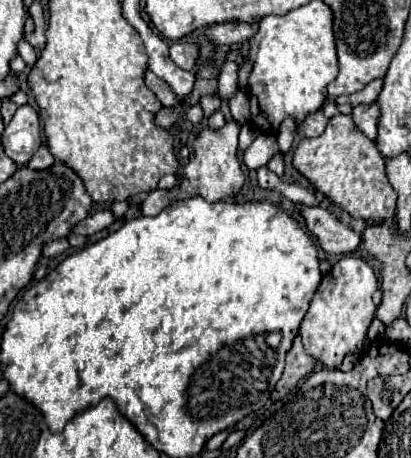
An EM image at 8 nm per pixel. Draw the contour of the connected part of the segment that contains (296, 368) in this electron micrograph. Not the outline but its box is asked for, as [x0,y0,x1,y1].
[272,335,316,401]

